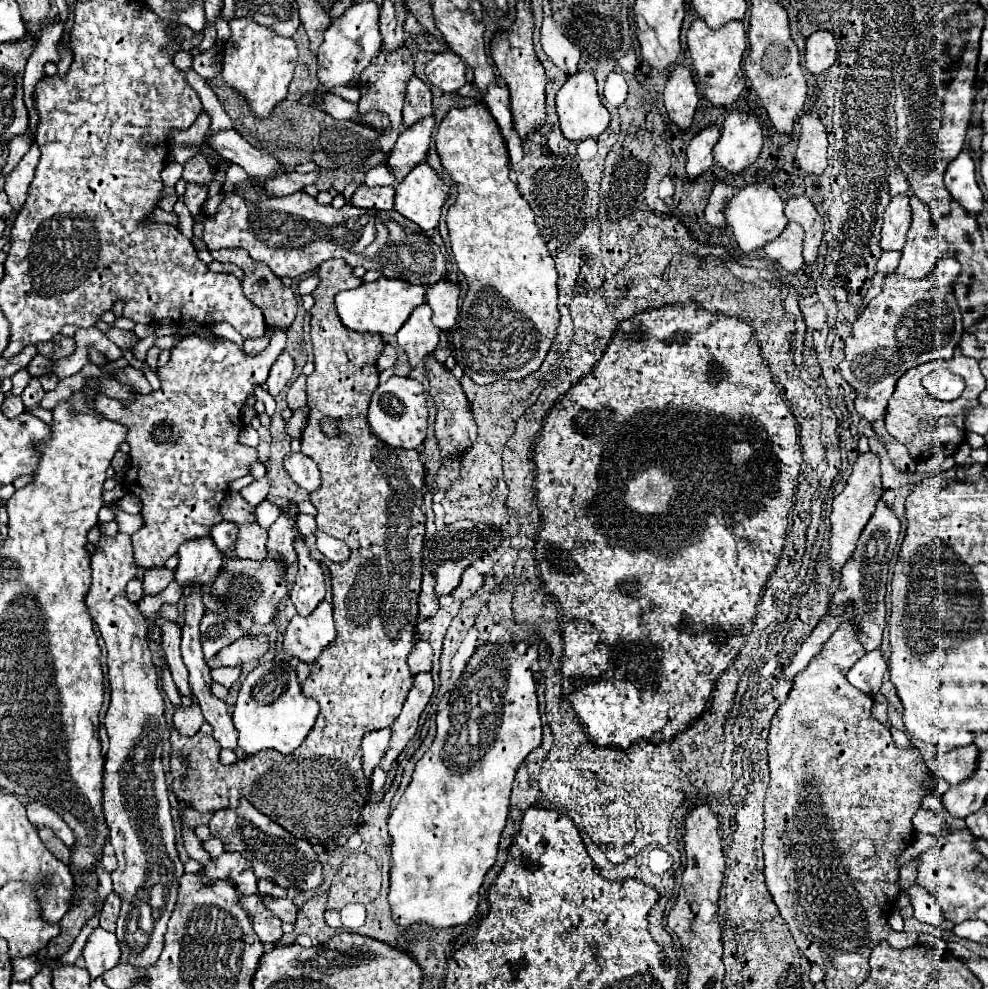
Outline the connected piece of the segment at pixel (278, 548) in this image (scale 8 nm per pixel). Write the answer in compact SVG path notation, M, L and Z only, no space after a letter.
M283 512L281 518L267 530L269 540L267 540L267 554L269 556L283 556L285 564L291 566L297 560L295 552L295 540L301 536L295 518L291 514Z

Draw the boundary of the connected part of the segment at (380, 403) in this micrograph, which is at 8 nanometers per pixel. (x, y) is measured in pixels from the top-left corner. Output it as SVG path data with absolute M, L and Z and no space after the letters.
M391 376L385 384L379 384L377 390L373 392L367 420L371 434L377 440L383 440L393 448L419 448L427 432L427 404L423 384L411 378Z

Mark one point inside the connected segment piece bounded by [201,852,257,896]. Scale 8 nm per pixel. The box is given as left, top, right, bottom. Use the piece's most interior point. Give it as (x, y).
(231, 866)

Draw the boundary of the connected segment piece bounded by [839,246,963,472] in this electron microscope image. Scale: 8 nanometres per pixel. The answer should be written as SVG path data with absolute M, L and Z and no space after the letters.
M947 246L941 264L937 264L935 272L923 280L911 280L899 274L889 274L885 278L881 294L875 296L859 314L859 318L853 322L851 336L845 340L845 352L853 354L851 358L847 356L847 360L839 364L841 374L857 392L857 412L863 414L863 418L875 428L873 432L881 436L881 444L899 472L915 472L917 462L911 460L907 448L887 432L883 424L885 406L895 390L895 382L903 372L931 360L953 358L955 346L959 344L959 336L963 334L963 322L955 296L945 296L945 292L953 286L959 272L961 268L951 252L951 246Z

